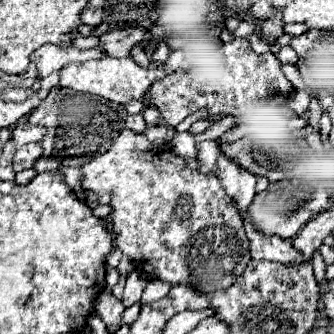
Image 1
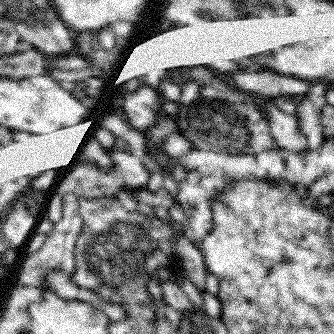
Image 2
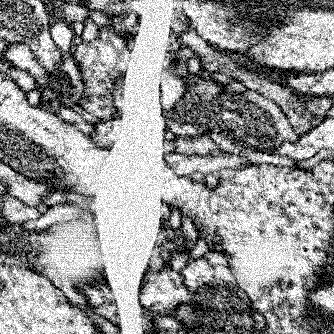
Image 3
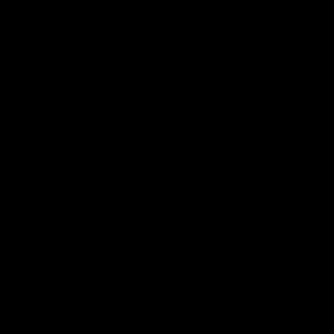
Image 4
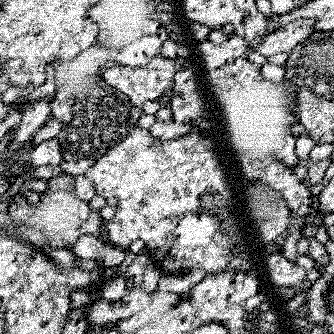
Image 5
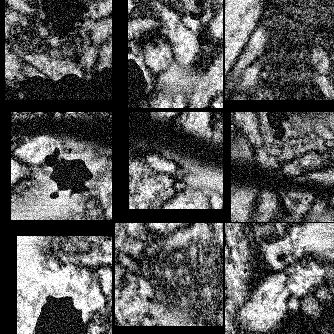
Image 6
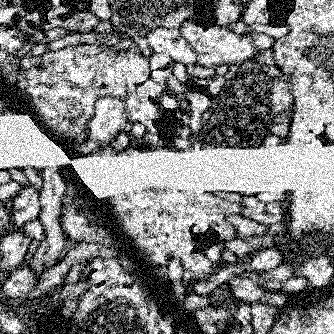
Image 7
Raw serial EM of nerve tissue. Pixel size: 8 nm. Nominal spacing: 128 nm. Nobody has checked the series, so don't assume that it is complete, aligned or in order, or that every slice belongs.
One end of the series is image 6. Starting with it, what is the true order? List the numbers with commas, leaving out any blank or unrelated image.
6, 3, 2, 1, 5, 7

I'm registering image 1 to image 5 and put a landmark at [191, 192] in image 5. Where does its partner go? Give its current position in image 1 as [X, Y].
[168, 199]

